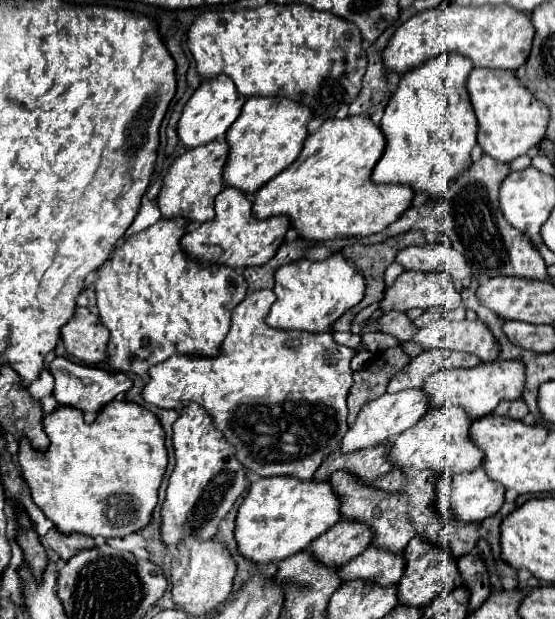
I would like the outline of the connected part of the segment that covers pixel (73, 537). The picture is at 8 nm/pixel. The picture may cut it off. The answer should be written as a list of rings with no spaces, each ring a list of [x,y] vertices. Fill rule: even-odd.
[[[54,527],[44,535],[46,547],[50,547],[60,559],[68,561],[72,555],[76,555],[82,549],[94,547],[94,539],[90,535],[80,535],[80,533],[60,533]]]

